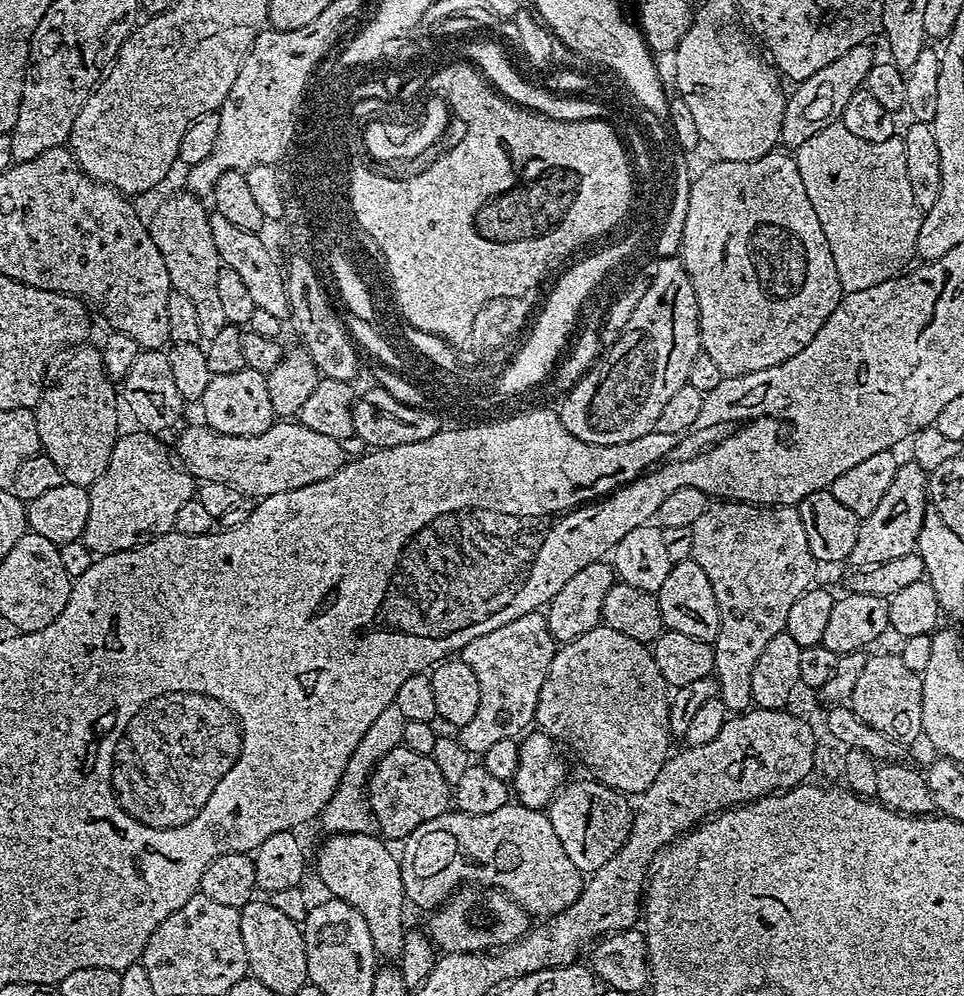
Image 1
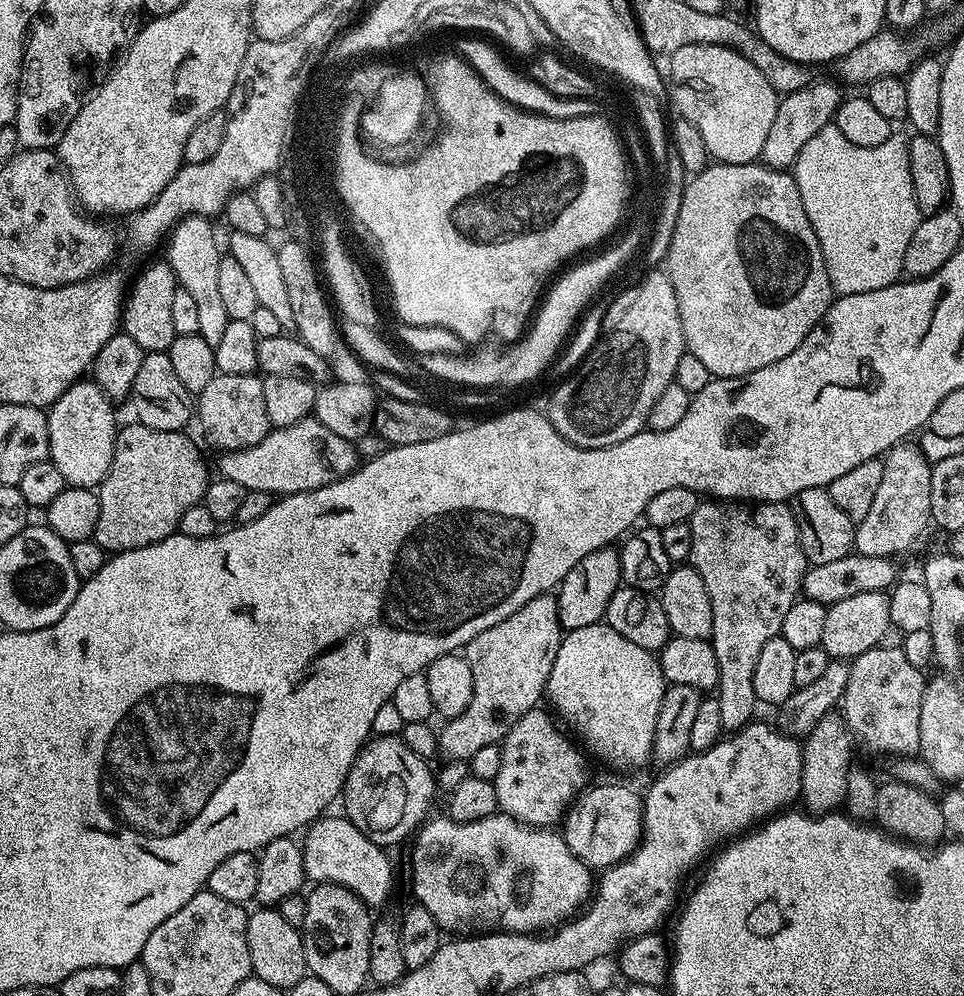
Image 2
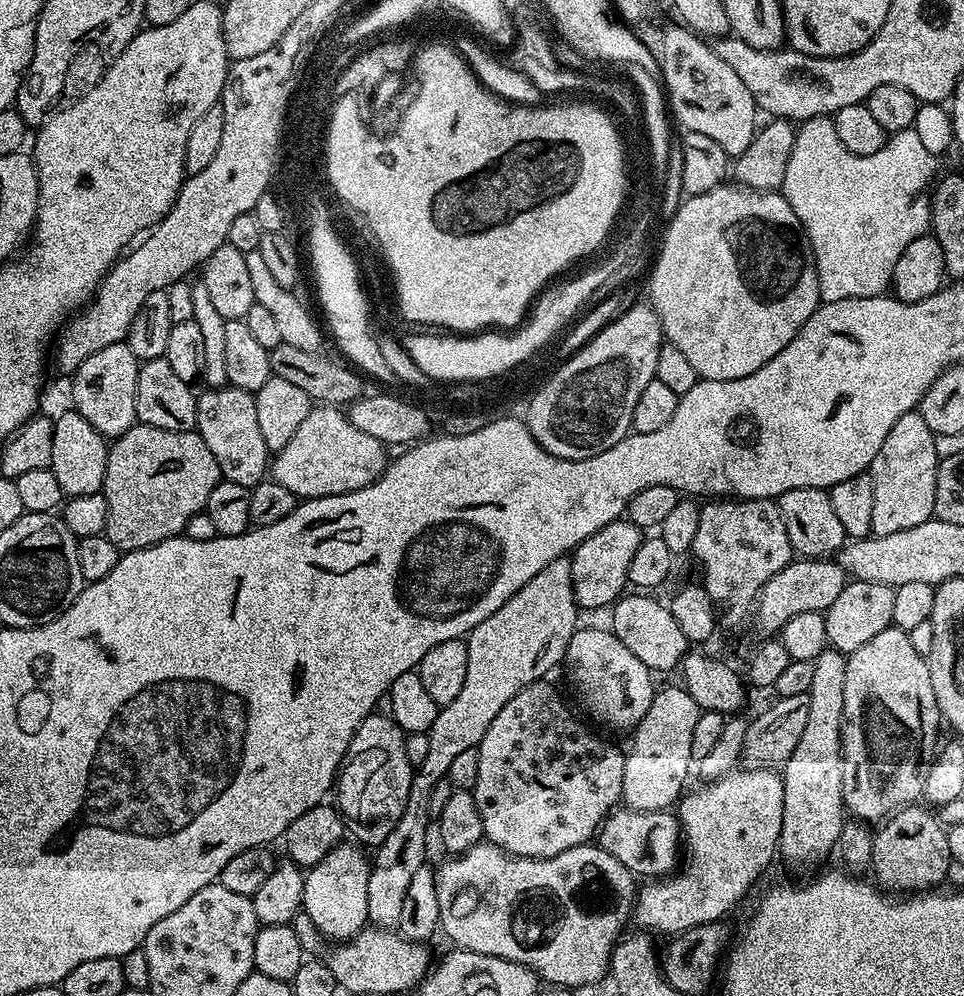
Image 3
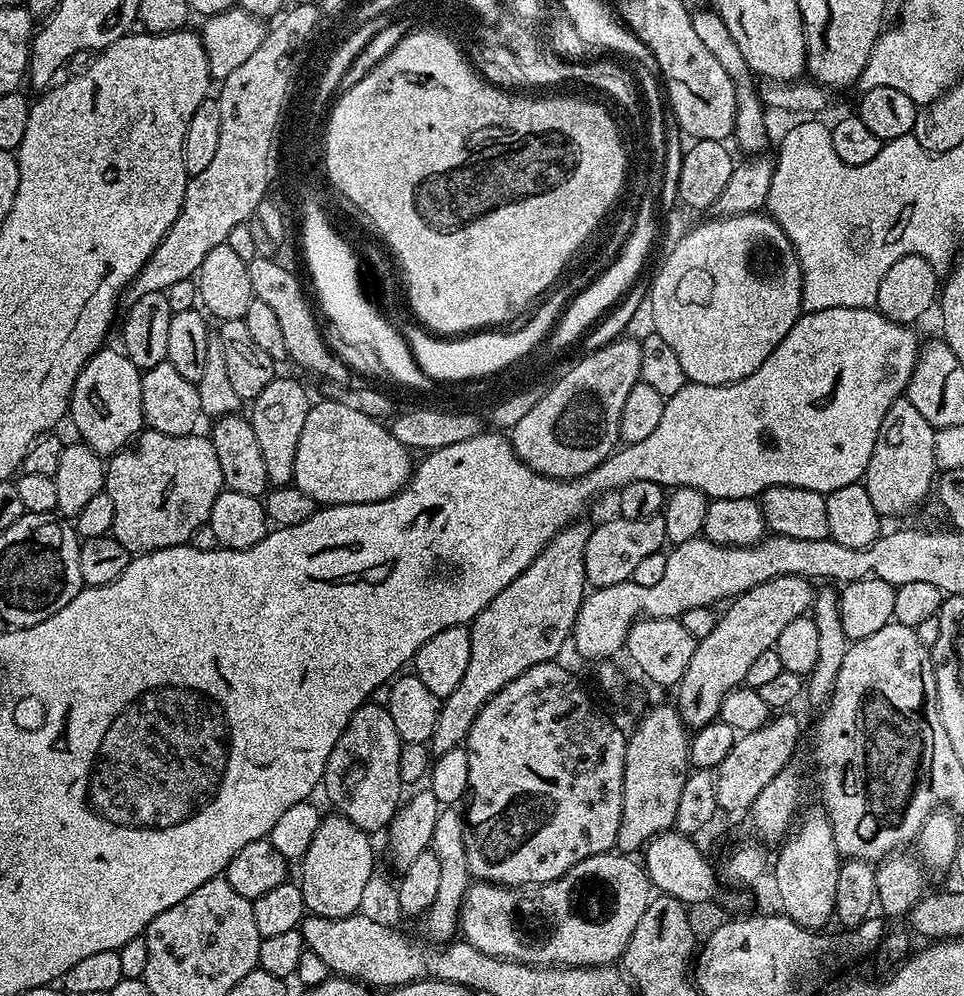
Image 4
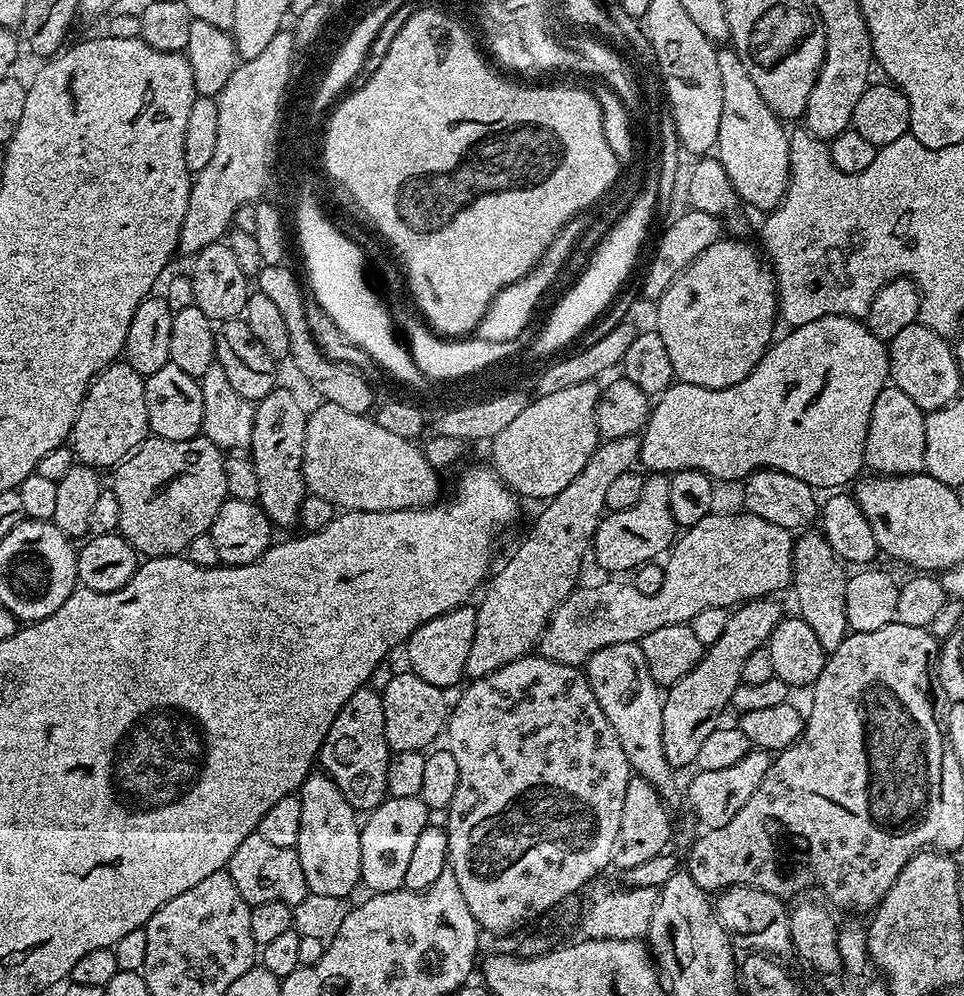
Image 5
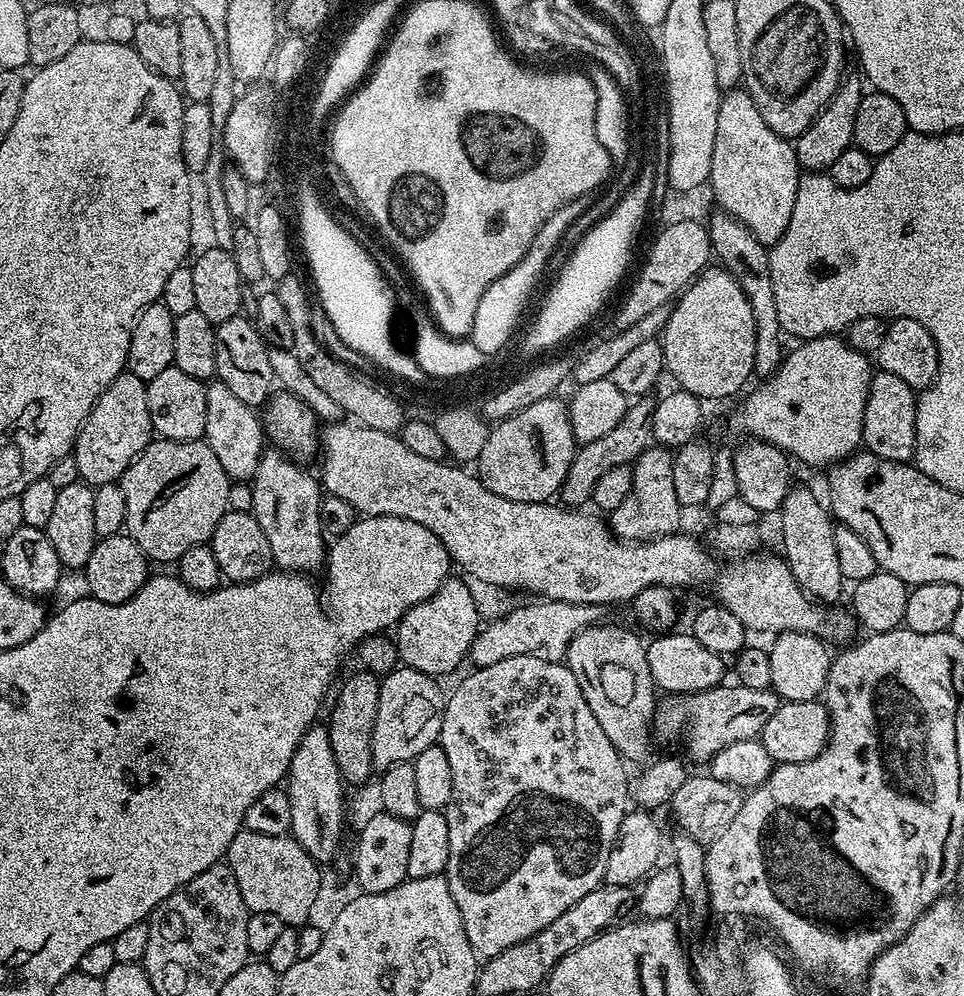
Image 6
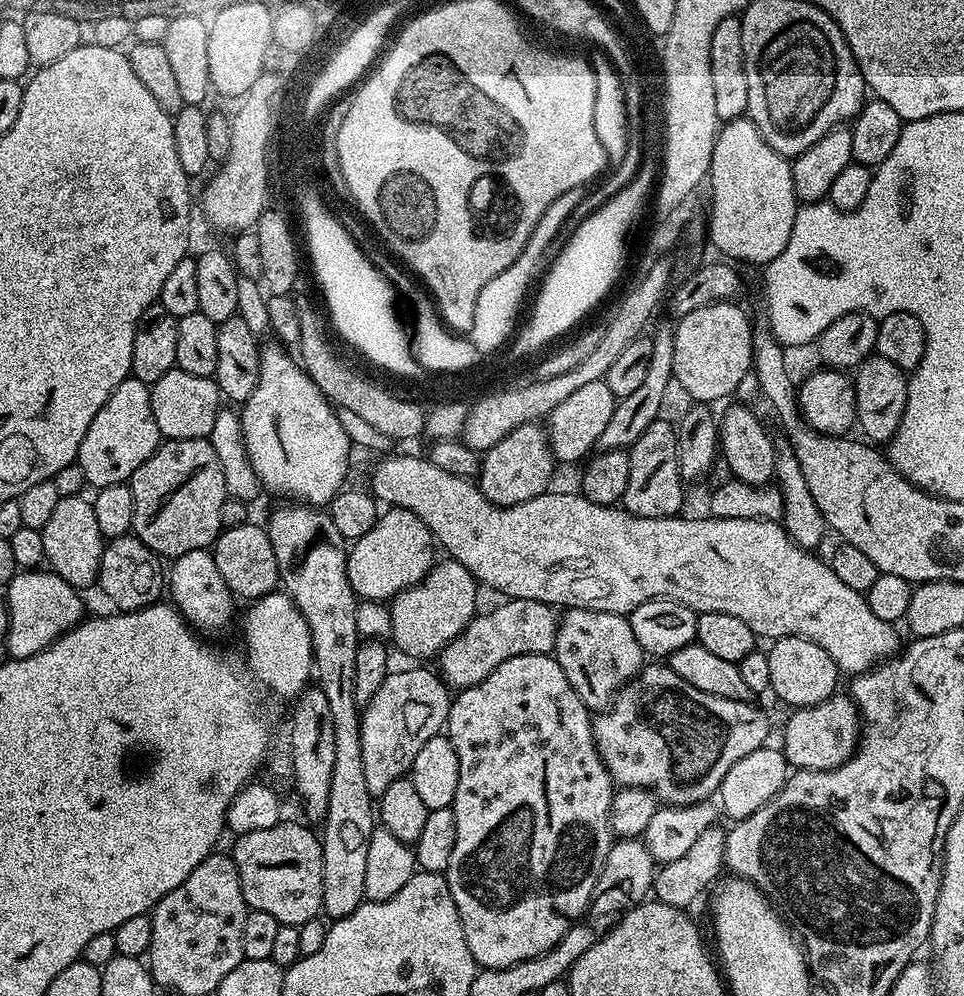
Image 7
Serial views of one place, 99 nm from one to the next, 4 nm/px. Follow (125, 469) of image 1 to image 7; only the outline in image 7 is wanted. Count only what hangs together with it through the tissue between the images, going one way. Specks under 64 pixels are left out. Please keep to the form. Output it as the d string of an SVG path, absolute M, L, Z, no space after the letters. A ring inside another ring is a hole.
M206 438L202 440L164 440L154 455L146 458L146 462L142 462L142 466L138 466L138 470L134 470L130 487L134 494L132 532L157 556L161 558L175 558L182 554L190 554L190 550L198 550L199 548L211 549L212 545L216 543L216 537L222 531L222 504L229 500L230 497L226 490L226 478L222 478L222 466L218 463L218 454L214 454L214 446Z

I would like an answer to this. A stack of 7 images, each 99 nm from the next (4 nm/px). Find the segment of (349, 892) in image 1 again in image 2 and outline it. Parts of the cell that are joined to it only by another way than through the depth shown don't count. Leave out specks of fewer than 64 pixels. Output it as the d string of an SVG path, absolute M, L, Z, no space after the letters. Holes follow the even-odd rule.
M325 814L320 819L312 821L303 833L305 836L304 840L302 839L302 862L305 877L312 882L341 884L355 892L365 904L375 906L387 896L392 884L392 866L388 862L387 854L384 853L387 851L381 845L370 842L370 838L366 838L366 834L362 834L362 830L358 830L358 826L354 826L347 816L332 815Z

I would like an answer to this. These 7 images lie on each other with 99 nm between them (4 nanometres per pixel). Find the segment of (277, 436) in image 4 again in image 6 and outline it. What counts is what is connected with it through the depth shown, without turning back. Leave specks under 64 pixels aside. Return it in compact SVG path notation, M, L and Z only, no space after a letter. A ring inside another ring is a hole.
M268 446L260 455L258 470L250 481L253 492L251 514L258 526L262 526L270 542L272 563L280 570L323 569L326 564L326 533L320 521L322 484L303 467L307 468L288 453Z

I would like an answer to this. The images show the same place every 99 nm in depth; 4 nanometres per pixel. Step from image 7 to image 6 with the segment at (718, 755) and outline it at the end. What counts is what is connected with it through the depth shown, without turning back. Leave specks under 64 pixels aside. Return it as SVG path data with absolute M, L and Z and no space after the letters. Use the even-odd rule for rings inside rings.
M713 686L698 692L668 694L657 703L652 716L651 731L655 739L681 740L688 751L687 759L707 762L718 754L718 750L726 750L734 742L746 742L757 739L760 731L770 722L770 718L780 709L781 699L772 691L750 690L733 686Z

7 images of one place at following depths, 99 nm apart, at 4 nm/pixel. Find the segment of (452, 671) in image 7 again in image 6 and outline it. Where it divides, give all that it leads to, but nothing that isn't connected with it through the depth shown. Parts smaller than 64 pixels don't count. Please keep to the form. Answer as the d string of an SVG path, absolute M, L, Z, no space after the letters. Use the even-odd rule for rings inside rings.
M541 599L536 604L524 604L501 620L492 620L483 625L474 638L470 660L476 668L494 666L502 658L515 656L537 656L546 662L561 663L567 654L567 647L580 632L592 625L599 625L605 619L605 609L598 604L571 604L557 600Z

